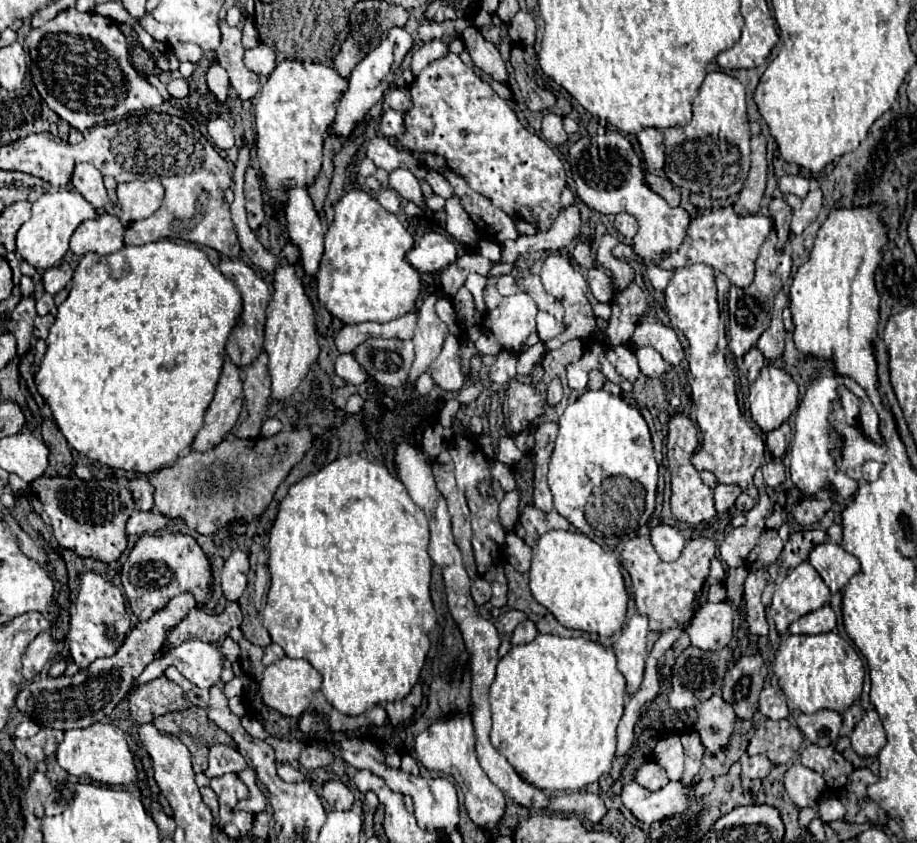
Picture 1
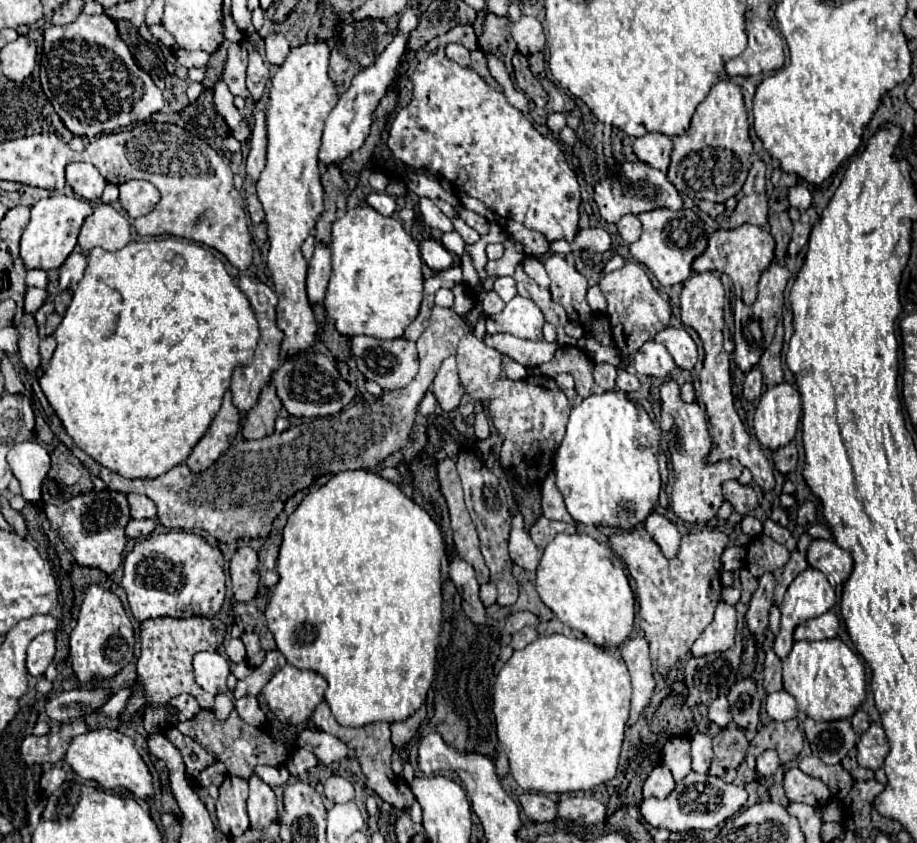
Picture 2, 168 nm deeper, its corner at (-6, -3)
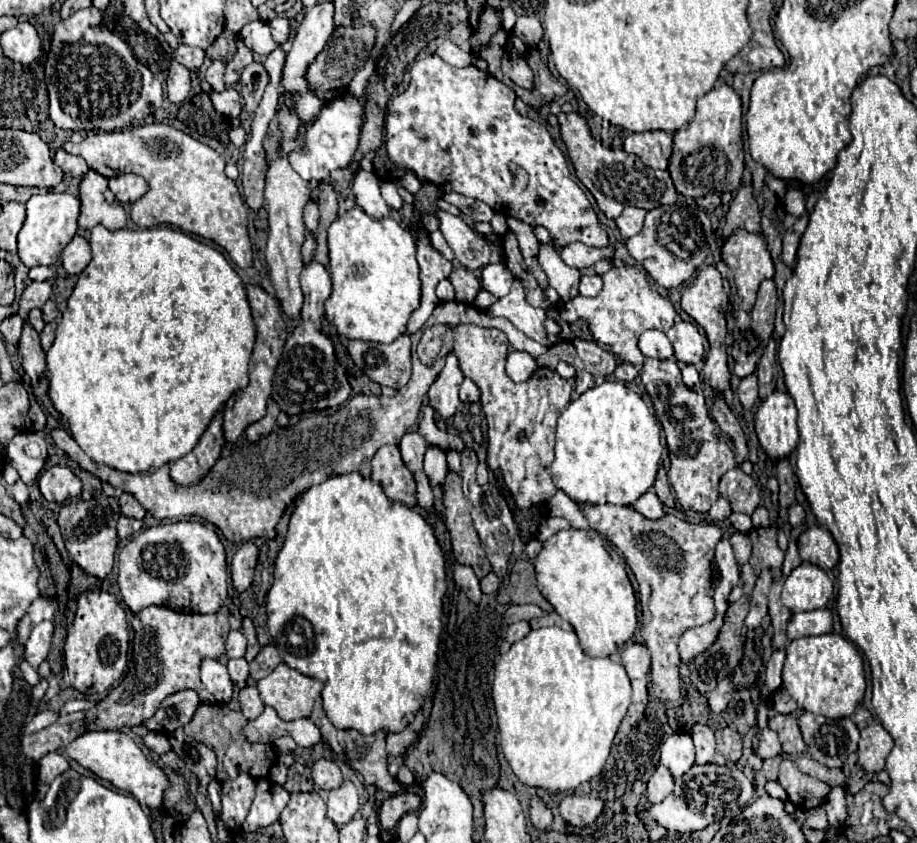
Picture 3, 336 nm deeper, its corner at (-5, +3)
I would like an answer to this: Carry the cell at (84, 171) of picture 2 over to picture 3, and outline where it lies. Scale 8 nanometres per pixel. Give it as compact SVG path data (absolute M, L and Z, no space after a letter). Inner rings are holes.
M57 148L55 150L55 156L53 156L53 160L55 160L55 164L65 172L65 174L69 174L69 176L75 176L75 178L81 178L87 170L89 170L89 166L87 166L87 162L81 158L81 156L73 156L73 154L67 154L63 148Z

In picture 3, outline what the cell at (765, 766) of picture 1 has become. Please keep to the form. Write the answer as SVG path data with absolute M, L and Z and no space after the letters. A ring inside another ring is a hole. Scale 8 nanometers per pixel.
M763 728L759 734L759 750L757 754L765 760L765 758L773 758L781 754L781 742L777 738L777 732L771 728Z

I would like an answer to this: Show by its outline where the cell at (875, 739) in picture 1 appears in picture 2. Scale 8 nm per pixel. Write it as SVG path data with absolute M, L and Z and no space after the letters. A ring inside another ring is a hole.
M872 722L870 728L860 736L856 748L858 748L858 764L864 768L878 770L884 764L884 758L890 750L884 728Z

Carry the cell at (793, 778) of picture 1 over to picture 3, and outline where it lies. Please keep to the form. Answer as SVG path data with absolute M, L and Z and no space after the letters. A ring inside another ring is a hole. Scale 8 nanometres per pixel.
M783 760L779 768L779 778L777 782L785 788L789 800L799 808L799 810L811 810L817 808L825 802L825 796L829 794L829 786L823 784L821 780L815 780L795 766L793 760Z

